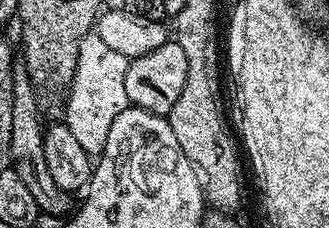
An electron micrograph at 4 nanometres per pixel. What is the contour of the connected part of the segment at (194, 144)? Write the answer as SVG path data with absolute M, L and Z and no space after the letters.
M216 27L211 30L211 34L180 34L179 32L174 32L173 34L174 41L177 41L181 44L181 48L185 48L185 60L187 61L187 75L185 76L185 88L181 88L181 96L177 96L177 104L173 104L169 115L169 121L171 127L173 128L173 136L177 136L177 144L181 148L181 152L185 152L185 156L193 163L196 168L196 171L203 184L203 197L208 203L211 202L216 211L219 212L235 212L235 209L243 202L243 170L245 174L245 166L241 161L241 150L237 145L237 138L231 135L231 126L227 123L227 114L223 111L223 90L219 87L219 60L221 64L221 30L220 27Z

